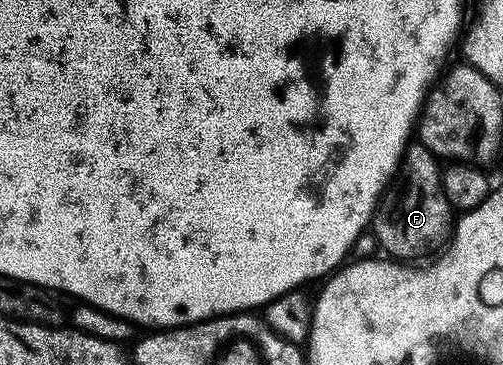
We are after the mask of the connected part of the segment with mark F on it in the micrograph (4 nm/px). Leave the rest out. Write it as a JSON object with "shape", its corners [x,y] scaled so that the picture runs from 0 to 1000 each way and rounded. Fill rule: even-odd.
{"shape":[[[821,392],[807,405],[805,427],[797,436],[797,460],[765,521],[738,608],[738,638],[750,647],[751,666],[773,690],[767,696],[775,707],[795,710],[805,721],[819,718],[819,704],[851,707],[859,682],[875,685],[895,658],[905,625],[905,575],[883,532],[879,471],[879,444],[845,397]]]}

